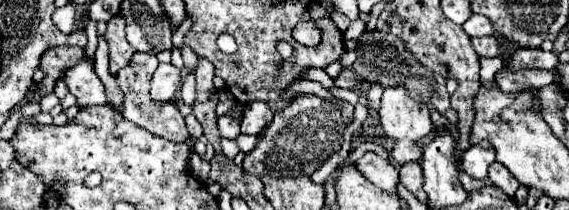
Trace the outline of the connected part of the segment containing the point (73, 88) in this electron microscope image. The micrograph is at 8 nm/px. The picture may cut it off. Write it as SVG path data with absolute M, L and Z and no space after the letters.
M90 22L86 28L88 36L88 46L86 46L86 58L78 62L78 66L68 70L68 76L64 82L68 84L70 92L76 96L76 106L78 108L88 108L88 106L102 106L106 104L106 94L104 86L94 72L94 52L98 48L98 36L96 36L96 22Z

